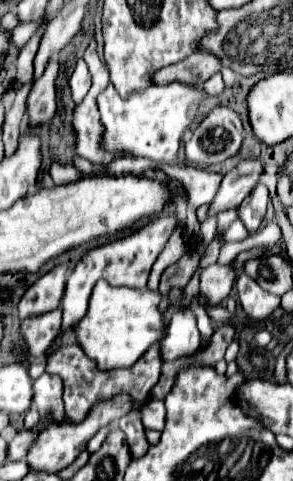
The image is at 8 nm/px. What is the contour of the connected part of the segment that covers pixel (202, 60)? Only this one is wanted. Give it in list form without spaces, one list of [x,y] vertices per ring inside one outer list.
[[[194,52],[182,62],[162,68],[154,74],[156,84],[168,84],[172,80],[182,80],[186,84],[202,84],[222,70],[222,62],[212,52]]]

